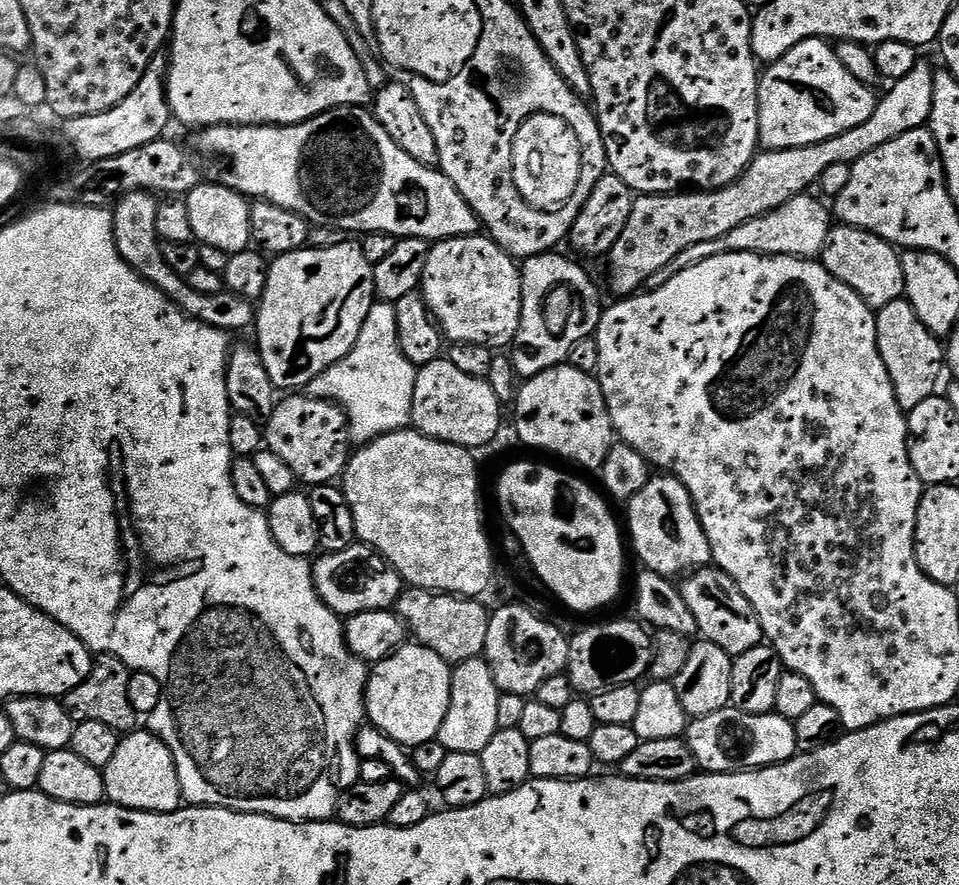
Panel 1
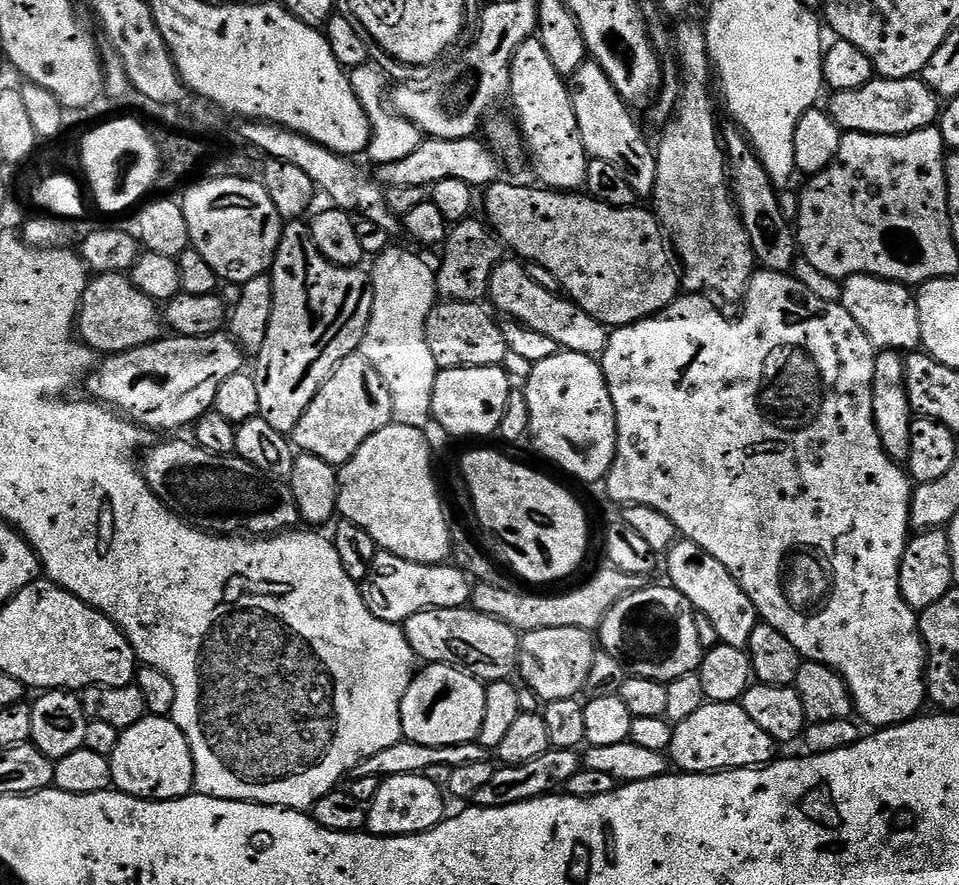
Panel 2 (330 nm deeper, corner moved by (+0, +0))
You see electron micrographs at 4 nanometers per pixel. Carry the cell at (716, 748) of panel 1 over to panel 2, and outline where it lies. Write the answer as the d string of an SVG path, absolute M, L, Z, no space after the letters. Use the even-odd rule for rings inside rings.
M706 702L690 718L678 722L672 729L670 760L681 773L703 774L727 772L733 768L758 768L777 759L775 740L746 714L743 703L714 704Z

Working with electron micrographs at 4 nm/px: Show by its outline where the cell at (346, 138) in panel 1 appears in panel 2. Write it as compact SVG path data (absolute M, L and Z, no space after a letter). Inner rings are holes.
M497 182L483 189L487 223L505 245L513 248L521 261L531 262L550 270L557 285L586 314L609 329L636 324L670 307L682 288L677 265L670 255L665 233L651 211L641 206L615 208L593 200L587 194L569 194L543 186L523 188L520 184Z

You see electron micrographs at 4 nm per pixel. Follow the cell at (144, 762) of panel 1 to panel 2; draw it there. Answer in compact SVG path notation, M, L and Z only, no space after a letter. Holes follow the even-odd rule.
M147 715L134 726L123 729L110 759L113 785L128 796L137 796L140 800L181 800L184 796L193 795L196 782L194 758L182 730L178 730L176 723L167 716Z

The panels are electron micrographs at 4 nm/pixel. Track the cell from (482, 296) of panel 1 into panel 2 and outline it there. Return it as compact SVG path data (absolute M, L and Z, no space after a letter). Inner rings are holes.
M501 259L490 278L488 296L492 300L491 307L497 313L505 312L503 315L507 319L530 326L530 330L538 330L538 334L546 334L546 338L554 338L554 342L558 342L561 349L593 358L603 357L609 329L590 314L586 314L586 310L569 300L567 295L546 290L546 286L538 286L538 282L530 278L528 268L519 259L511 259Z

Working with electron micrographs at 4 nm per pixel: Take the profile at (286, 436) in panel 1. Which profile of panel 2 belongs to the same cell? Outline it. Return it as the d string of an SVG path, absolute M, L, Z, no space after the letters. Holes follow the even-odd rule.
M353 354L338 362L330 378L326 378L318 394L314 394L314 402L310 402L302 418L298 418L290 439L303 455L322 458L322 462L333 466L343 466L358 454L366 438L378 434L378 430L391 423L392 403L386 382L382 382L378 370L370 366L363 354Z

